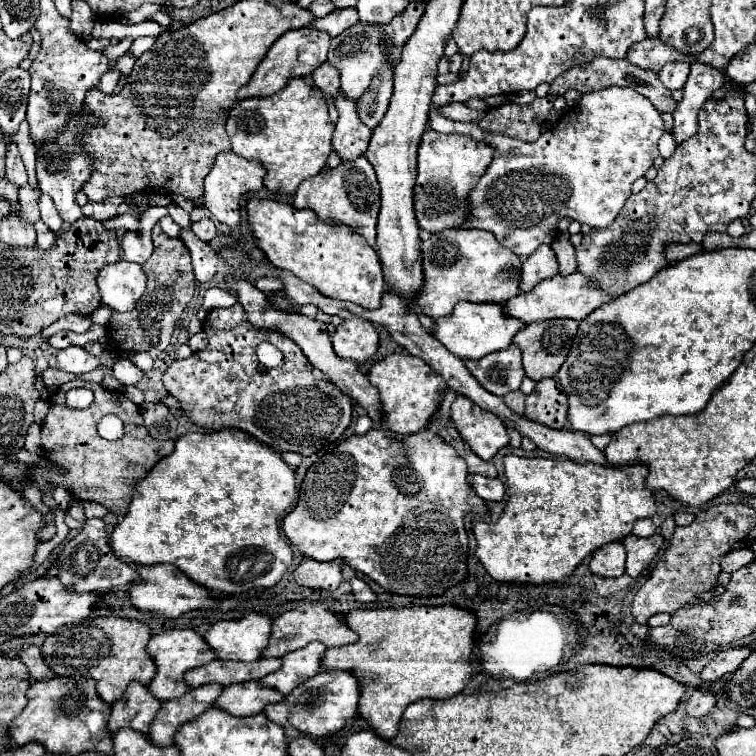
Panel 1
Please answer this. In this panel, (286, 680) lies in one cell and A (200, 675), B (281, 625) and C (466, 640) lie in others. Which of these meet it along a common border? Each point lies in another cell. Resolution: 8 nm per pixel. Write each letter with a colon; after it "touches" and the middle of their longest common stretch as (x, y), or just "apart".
A: touches (273, 671)
B: touches (304, 646)
C: touches (321, 659)

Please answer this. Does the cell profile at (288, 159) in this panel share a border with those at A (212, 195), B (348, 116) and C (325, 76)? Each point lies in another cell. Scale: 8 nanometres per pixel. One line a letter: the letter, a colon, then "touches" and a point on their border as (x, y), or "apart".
A: touches (252, 159)
B: touches (331, 136)
C: touches (321, 91)

